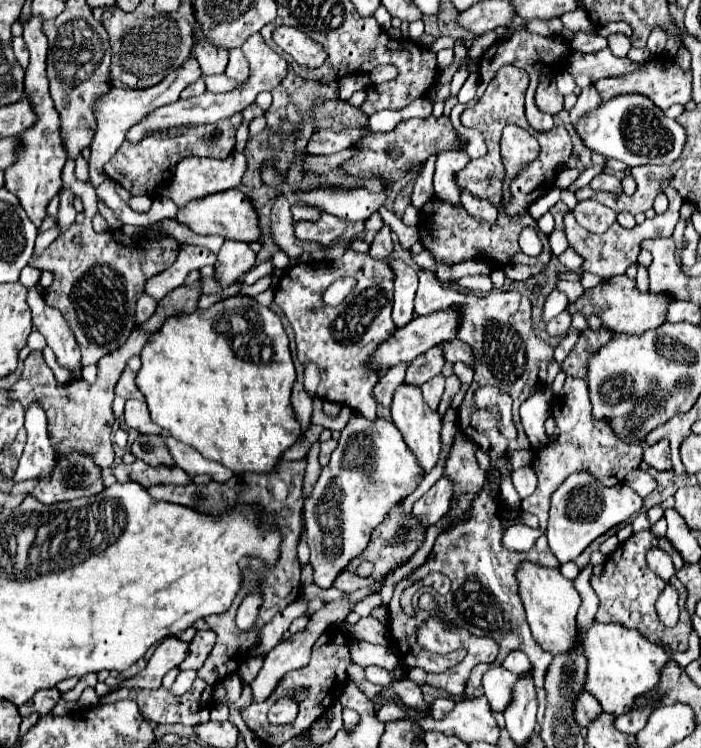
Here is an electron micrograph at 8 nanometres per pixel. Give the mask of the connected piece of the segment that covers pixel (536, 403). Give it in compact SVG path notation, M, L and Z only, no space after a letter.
M549 388L537 390L533 396L529 396L519 408L521 424L525 430L528 439L531 440L531 446L535 450L543 448L549 440L545 434L545 420L551 416L551 402L553 394Z

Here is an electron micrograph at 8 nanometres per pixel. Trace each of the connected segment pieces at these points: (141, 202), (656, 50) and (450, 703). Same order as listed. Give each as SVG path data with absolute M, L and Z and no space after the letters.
M133 196L131 202L129 202L129 206L131 206L135 212L149 212L151 204L153 204L153 200L151 200L149 196Z
M655 28L647 40L647 50L651 54L661 54L663 48L665 48L665 42L667 42L667 34L661 30L661 28Z
M439 698L439 700L435 700L433 706L431 706L431 716L433 716L435 720L439 720L439 718L443 718L453 706L455 706L455 700L453 700L453 698Z

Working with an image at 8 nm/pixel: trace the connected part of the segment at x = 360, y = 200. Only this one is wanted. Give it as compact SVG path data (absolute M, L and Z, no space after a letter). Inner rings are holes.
M313 190L313 192L295 192L295 196L311 206L317 206L323 212L329 212L347 220L367 220L377 212L385 200L387 190L371 194L367 190Z

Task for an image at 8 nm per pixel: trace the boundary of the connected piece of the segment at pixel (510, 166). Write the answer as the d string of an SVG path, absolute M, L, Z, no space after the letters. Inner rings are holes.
M507 126L501 138L501 154L507 170L505 184L511 184L519 176L519 172L539 156L539 152L539 142L527 130L519 126Z

